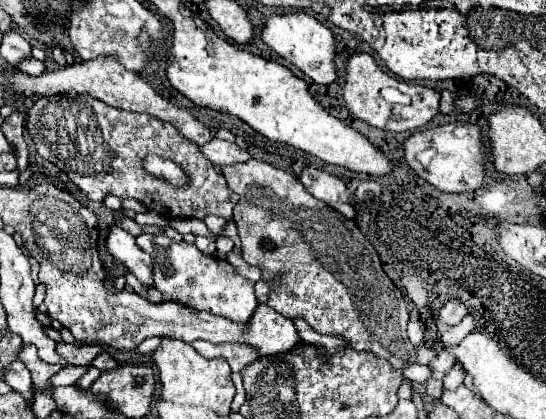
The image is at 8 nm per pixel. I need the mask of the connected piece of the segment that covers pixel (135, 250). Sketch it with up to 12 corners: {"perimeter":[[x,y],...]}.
{"perimeter":[[113,225],[107,249],[145,287],[151,257],[135,237]]}

